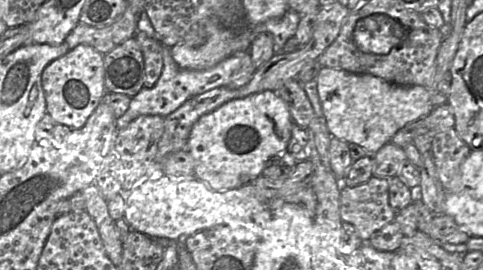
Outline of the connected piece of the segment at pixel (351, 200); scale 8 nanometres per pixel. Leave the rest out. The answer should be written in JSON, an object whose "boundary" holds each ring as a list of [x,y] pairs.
{"boundary":[[[372,176],[368,181],[356,187],[342,186],[340,190],[339,213],[341,221],[350,225],[362,243],[366,243],[375,232],[393,222],[397,214],[389,205],[388,179]]]}

